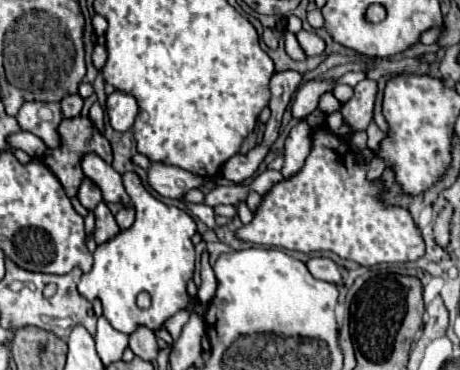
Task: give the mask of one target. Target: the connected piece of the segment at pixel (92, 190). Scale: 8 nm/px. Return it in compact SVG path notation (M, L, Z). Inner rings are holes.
M84 179L80 189L78 189L78 201L86 207L86 209L94 209L100 201L102 201L102 193L100 189L90 181L90 179Z

